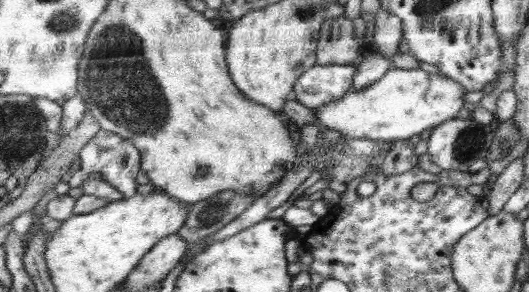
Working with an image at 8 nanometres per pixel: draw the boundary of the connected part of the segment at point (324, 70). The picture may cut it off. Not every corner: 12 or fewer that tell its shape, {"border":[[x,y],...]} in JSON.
{"border":[[355,63],[315,64],[291,98],[313,110],[353,89]]}

